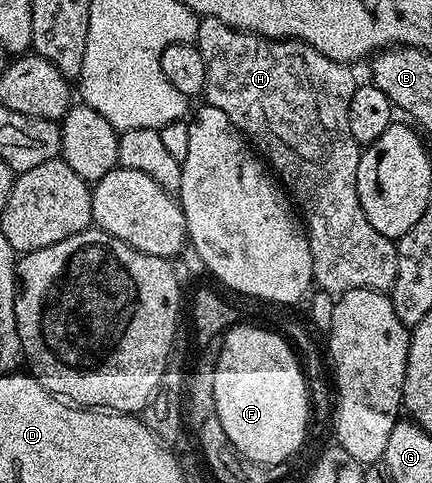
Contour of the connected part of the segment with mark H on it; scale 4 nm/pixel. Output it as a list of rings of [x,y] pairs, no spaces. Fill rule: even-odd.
[[[202,18],[195,45],[207,65],[204,102],[223,109],[264,156],[303,220],[313,258],[314,284],[330,293],[351,289],[388,292],[397,276],[397,244],[371,226],[367,213],[363,213],[363,205],[359,205],[357,170],[363,147],[351,137],[351,121],[347,121],[351,97],[359,85],[359,79],[353,76],[354,68],[319,53],[309,43],[300,43],[297,39],[265,39],[249,31],[236,31],[222,19]]]

